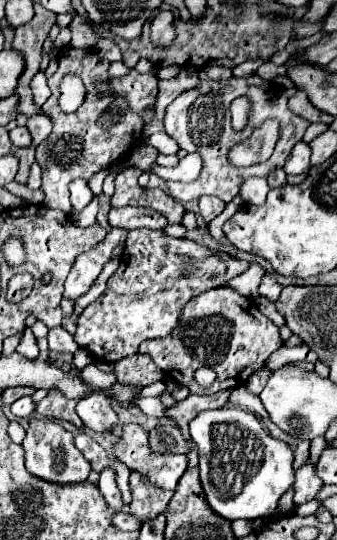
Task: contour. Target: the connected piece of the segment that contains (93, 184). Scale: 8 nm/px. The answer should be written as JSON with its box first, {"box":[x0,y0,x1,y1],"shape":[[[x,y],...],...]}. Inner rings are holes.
{"box":[87,167,111,195],"shape":[[[105,167],[105,169],[101,169],[99,173],[95,173],[95,175],[93,175],[93,179],[89,179],[89,181],[87,181],[87,187],[91,189],[91,193],[93,193],[93,195],[101,195],[103,181],[105,181],[105,177],[107,177],[109,173],[111,173],[111,167]]]}

